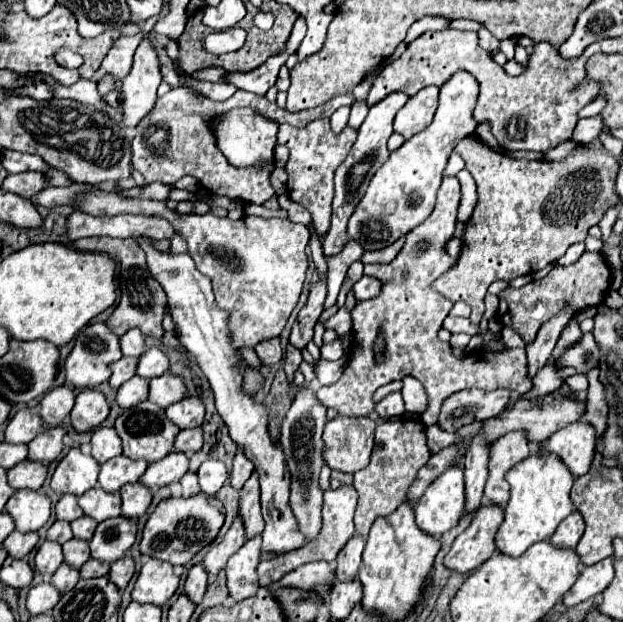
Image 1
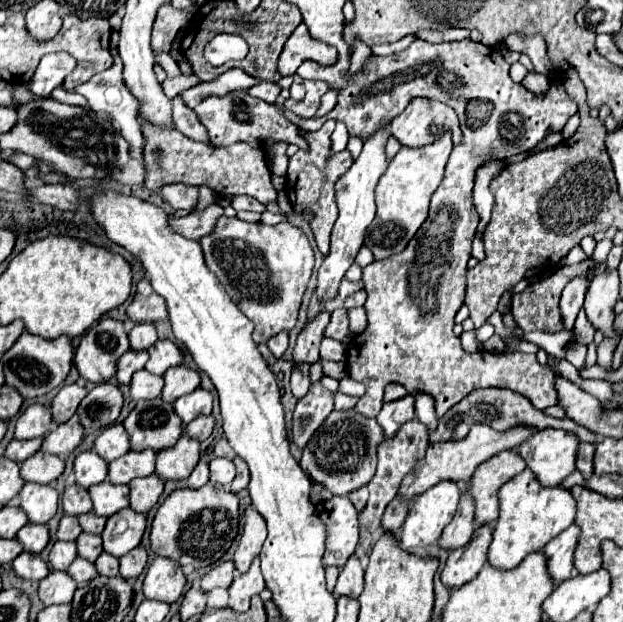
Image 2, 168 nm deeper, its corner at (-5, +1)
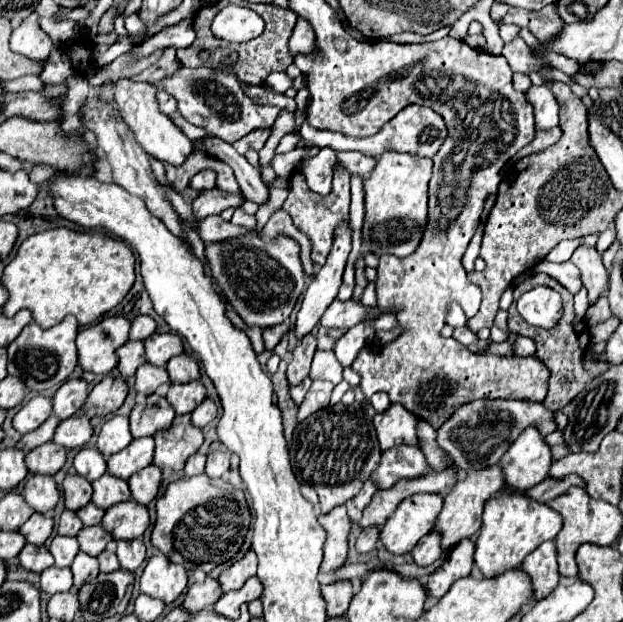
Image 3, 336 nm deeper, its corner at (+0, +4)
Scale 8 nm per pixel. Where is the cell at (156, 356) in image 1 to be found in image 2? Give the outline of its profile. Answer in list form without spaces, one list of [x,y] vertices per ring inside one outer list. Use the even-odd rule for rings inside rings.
[[[157,340],[149,350],[149,362],[145,364],[145,370],[157,376],[163,376],[167,368],[179,366],[183,362],[183,354],[177,344],[171,340]]]

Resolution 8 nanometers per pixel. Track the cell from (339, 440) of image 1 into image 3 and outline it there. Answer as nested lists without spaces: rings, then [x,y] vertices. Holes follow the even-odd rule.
[[[336,403],[310,415],[294,429],[290,461],[300,483],[306,483],[318,491],[322,513],[330,513],[334,507],[344,505],[358,495],[364,481],[380,463],[380,445],[368,411],[356,403]]]

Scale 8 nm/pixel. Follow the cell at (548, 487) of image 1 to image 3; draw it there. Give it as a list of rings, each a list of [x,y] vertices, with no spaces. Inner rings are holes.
[[[498,493],[490,497],[484,505],[482,527],[476,539],[474,565],[484,577],[502,575],[508,569],[522,565],[524,557],[558,535],[562,527],[562,517],[554,513],[548,505],[538,505],[536,501],[526,501],[522,493]]]

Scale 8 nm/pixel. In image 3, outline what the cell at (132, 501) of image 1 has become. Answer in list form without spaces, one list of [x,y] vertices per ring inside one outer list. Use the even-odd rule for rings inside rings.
[[[148,465],[128,479],[132,499],[142,505],[148,505],[158,495],[160,483],[162,483],[162,471],[156,465]]]

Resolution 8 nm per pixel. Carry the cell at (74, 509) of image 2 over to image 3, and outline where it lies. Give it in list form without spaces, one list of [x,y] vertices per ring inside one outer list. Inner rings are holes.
[[[68,475],[62,483],[64,489],[64,503],[66,509],[70,511],[78,511],[80,507],[84,507],[86,503],[90,503],[92,497],[92,485],[88,479],[84,479],[82,475]]]

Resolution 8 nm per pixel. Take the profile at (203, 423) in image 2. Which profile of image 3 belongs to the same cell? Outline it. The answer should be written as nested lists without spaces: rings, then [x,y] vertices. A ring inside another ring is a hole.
[[[206,397],[206,399],[192,411],[192,423],[202,429],[206,423],[210,423],[210,421],[216,417],[216,413],[218,413],[216,403],[214,403],[210,397]]]

